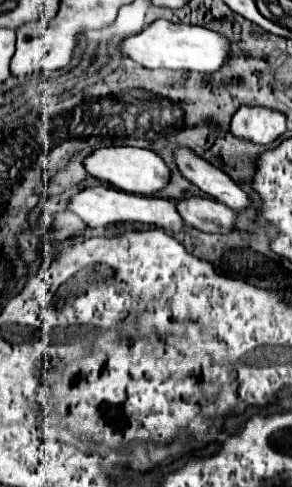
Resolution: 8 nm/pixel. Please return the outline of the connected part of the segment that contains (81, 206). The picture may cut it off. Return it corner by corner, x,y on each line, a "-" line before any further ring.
96,185
96,187
88,187
76,195
72,195
68,199
66,205
68,211
76,213
88,227
106,227
110,223
142,223
142,225
152,225
152,227
160,227
164,231
182,231
184,229
184,221
178,215
174,201
166,201
160,199
156,195
136,195
136,193
126,193
126,191
118,191
114,187
104,187
104,185

